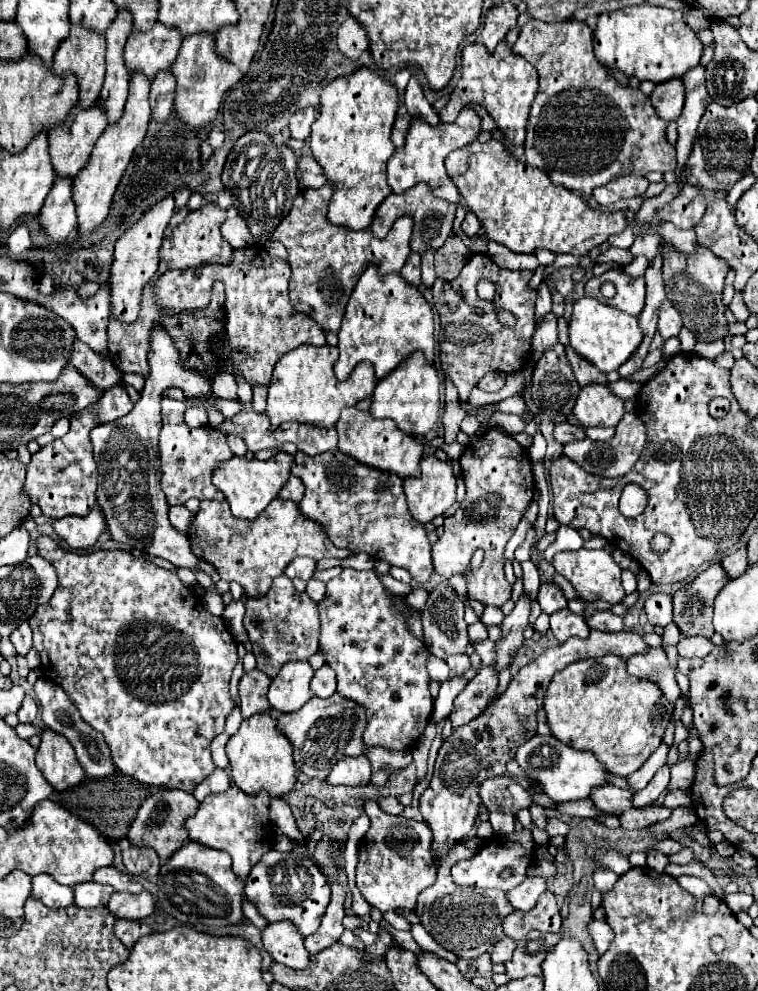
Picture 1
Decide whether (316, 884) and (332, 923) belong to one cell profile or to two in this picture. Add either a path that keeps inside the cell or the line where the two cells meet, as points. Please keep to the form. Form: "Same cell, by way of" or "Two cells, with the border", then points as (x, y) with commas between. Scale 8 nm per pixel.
Two cells, with the border (304, 938), (310, 937), (317, 931), (318, 926), (321, 924), (321, 919), (329, 906), (332, 895), (329, 881)

